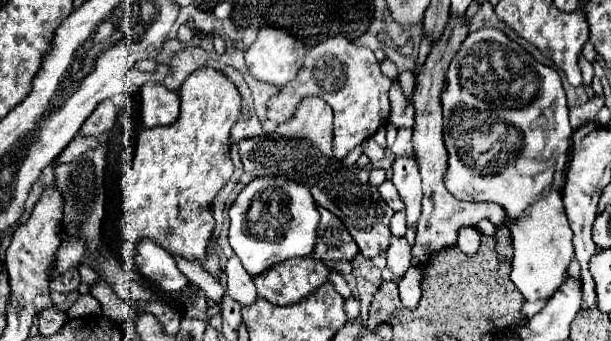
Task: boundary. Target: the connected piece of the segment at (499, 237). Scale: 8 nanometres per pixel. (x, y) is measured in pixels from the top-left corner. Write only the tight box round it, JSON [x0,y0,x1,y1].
[495,225,513,259]

